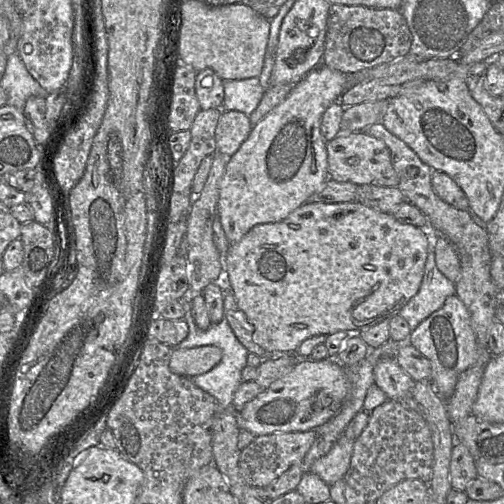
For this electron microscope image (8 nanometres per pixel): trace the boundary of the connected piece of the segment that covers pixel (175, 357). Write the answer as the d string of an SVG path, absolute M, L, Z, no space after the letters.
M201 346L191 349L173 349L170 370L189 378L204 374L222 360L222 350L217 346Z

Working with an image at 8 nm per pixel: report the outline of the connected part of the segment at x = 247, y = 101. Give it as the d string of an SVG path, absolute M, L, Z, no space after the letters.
M257 77L243 80L224 80L222 111L239 111L249 116L258 107L264 93Z

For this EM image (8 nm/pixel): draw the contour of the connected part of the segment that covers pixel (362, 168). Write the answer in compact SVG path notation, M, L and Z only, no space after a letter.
M365 132L339 133L326 143L329 178L337 182L356 185L375 184L390 169L393 169L390 151L385 143Z

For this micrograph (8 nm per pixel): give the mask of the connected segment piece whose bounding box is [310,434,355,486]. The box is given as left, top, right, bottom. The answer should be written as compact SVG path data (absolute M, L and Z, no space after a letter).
M343 434L326 455L314 461L310 472L318 475L329 486L343 479L349 469L354 441Z

